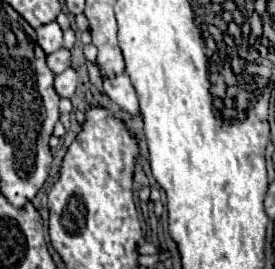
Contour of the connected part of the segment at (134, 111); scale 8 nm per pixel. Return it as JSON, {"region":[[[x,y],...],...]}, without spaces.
{"region":[[[127,73],[115,77],[115,79],[105,79],[103,81],[105,93],[109,95],[109,99],[113,103],[117,103],[123,111],[127,111],[129,115],[137,117],[139,115],[139,103],[137,103],[137,93],[131,85],[131,79]]]}

